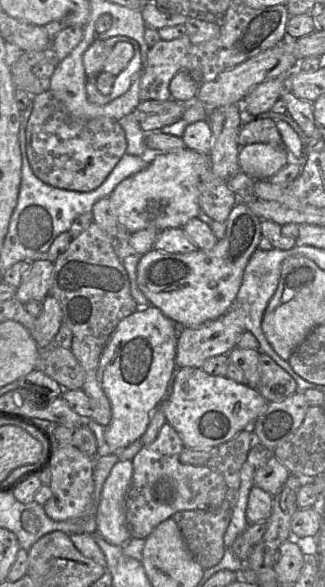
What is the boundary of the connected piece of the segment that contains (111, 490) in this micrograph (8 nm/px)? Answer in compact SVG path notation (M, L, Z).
M120 460L113 466L101 491L96 529L114 545L123 546L131 539L126 519L126 496L132 476L132 460Z

